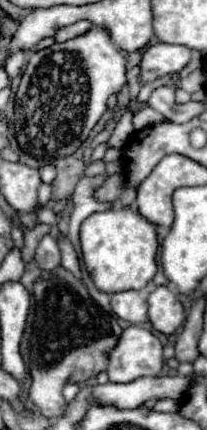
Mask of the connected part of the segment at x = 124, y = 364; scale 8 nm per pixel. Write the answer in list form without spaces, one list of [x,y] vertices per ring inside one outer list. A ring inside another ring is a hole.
[[[131,325],[123,331],[109,355],[107,375],[111,383],[129,383],[139,377],[153,377],[163,367],[163,345],[145,327]]]

